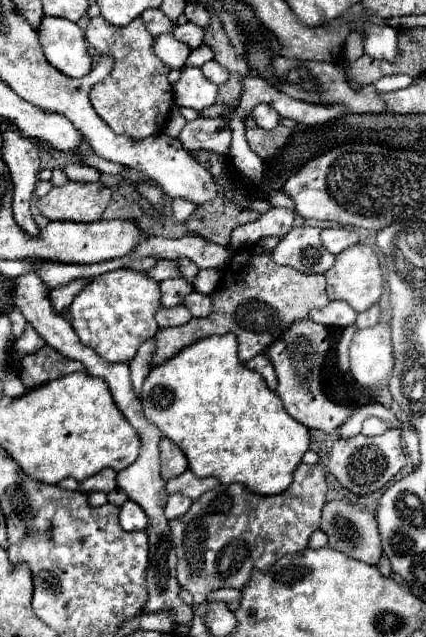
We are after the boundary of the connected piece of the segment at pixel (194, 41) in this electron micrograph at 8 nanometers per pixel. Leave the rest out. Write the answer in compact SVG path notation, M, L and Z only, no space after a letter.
M187 21L185 25L177 25L177 27L173 29L173 37L175 37L177 41L187 43L191 49L197 49L197 47L203 43L203 29L197 27L195 23Z

